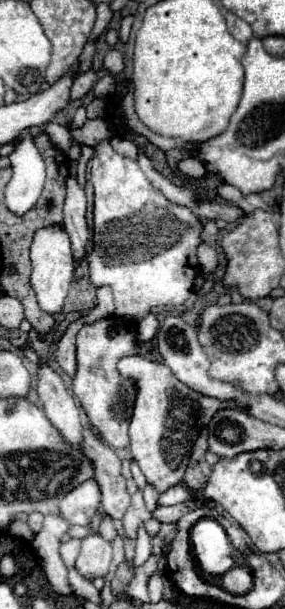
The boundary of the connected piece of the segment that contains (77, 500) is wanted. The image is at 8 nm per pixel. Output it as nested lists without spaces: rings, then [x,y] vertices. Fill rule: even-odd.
[[[94,479],[84,481],[60,501],[60,515],[70,525],[88,525],[100,505],[100,489]]]

